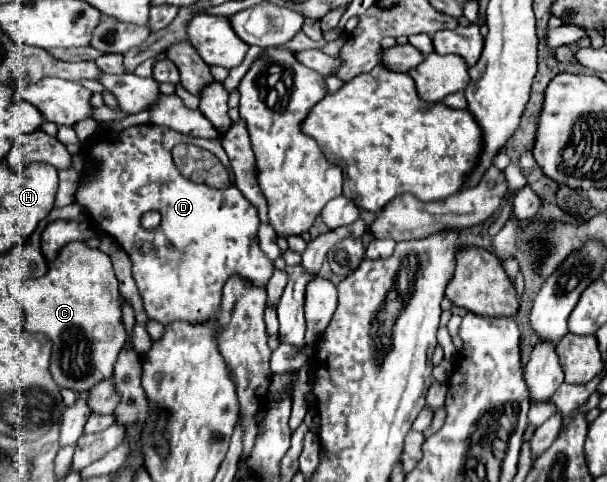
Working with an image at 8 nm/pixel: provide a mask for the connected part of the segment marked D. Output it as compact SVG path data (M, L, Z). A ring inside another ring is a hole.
M140 124L140 126L130 126L128 130L122 130L122 132L116 132L116 134L110 132L110 130L98 130L96 136L94 136L94 138L90 140L90 144L86 146L86 150L88 150L88 154L90 154L94 160L98 160L98 168L100 168L100 170L98 170L98 178L96 178L92 184L86 184L86 186L78 188L78 192L76 192L76 202L80 202L80 204L88 210L88 214L96 220L96 224L98 224L104 232L108 232L108 234L126 250L126 254L130 256L130 260L132 260L132 276L134 276L136 286L138 286L138 290L140 290L140 296L142 296L144 310L146 310L148 318L152 318L152 320L156 320L156 322L160 322L160 324L164 324L164 326L168 326L168 324L172 324L172 322L176 322L176 320L190 322L190 324L204 324L204 322L210 322L210 320L216 316L216 312L218 312L218 306L220 306L220 300L222 300L222 288L224 288L224 284L226 284L226 280L228 280L230 276L240 276L240 278L246 280L248 284L266 288L266 284L270 282L270 278L272 278L272 274L274 274L274 262L268 260L266 254L258 248L258 224L260 224L258 210L256 210L256 206L252 206L252 204L242 196L242 192L236 188L236 184L234 184L234 174L232 174L232 170L230 170L230 162L228 162L228 156L226 156L226 152L224 152L220 140L190 138L190 136L184 136L184 134L174 132L174 130L170 130L170 128L158 128L158 126L154 126L154 124ZM176 144L194 144L194 146L200 146L200 148L210 150L210 152L228 168L232 186L226 188L226 190L218 190L218 188L212 188L212 186L206 186L206 184L196 184L196 182L184 178L184 176L178 172L178 168L174 166L174 162L172 162L172 148L174 148ZM148 210L158 210L158 212L162 214L160 226L158 226L156 230L152 230L152 232L142 230L142 226L140 226L140 218L142 218L142 214L148 212Z

